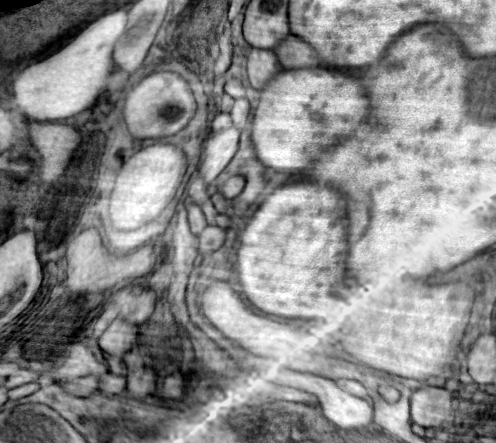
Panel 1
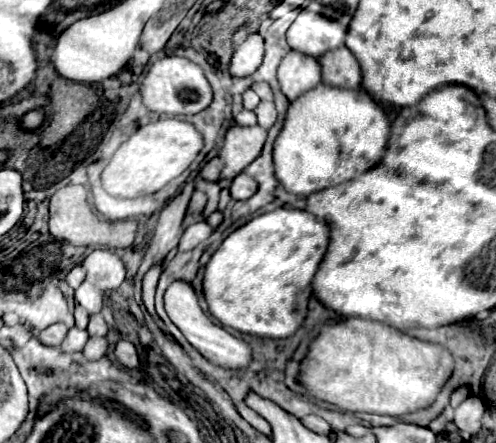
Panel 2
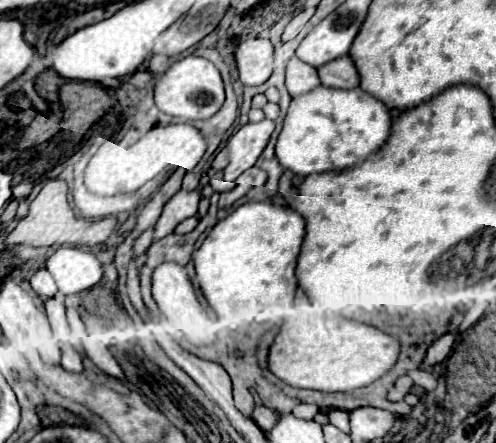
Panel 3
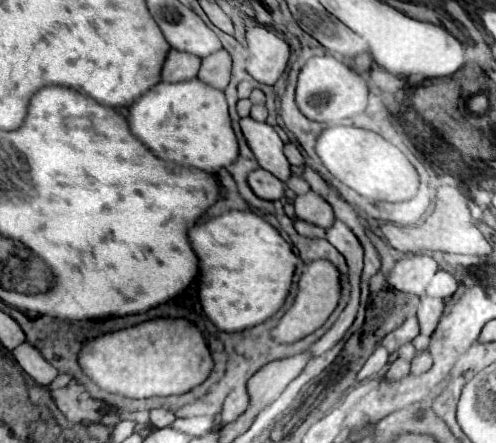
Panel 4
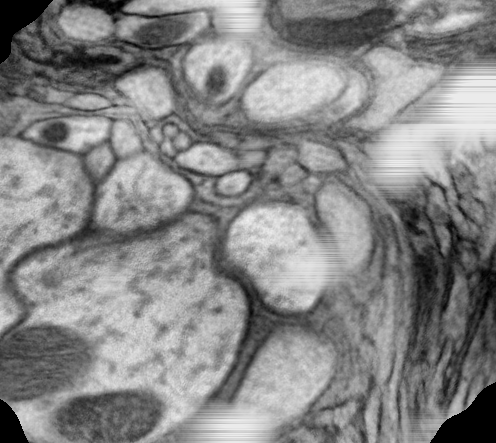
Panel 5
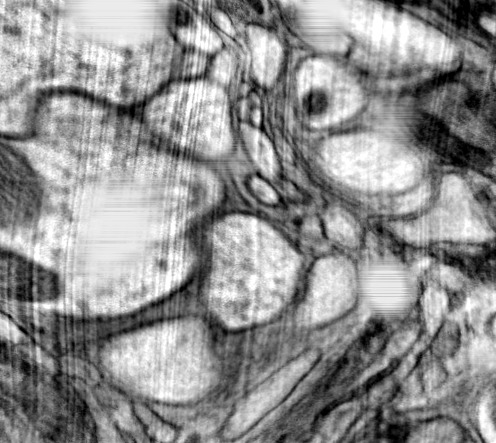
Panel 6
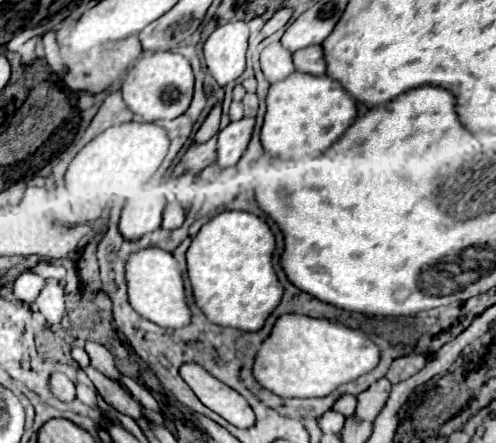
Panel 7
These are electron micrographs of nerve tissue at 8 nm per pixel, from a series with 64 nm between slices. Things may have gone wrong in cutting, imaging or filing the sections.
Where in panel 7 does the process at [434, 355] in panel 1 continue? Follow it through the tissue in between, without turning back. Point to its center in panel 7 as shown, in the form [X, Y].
[305, 356]

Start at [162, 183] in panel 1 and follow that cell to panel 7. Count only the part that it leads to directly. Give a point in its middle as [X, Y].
[118, 158]

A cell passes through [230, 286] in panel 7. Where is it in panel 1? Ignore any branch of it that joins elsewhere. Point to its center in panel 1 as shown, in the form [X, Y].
[292, 271]

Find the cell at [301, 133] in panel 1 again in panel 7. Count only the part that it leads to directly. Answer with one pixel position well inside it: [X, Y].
[303, 114]

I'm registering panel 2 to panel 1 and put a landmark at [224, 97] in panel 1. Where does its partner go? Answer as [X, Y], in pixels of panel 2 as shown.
[252, 96]

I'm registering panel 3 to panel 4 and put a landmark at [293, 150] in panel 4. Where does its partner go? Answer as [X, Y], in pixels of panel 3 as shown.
[220, 148]

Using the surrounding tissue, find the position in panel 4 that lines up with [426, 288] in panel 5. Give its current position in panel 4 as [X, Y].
[321, 392]

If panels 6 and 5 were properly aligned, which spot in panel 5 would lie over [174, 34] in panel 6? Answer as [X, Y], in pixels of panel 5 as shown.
[65, 147]

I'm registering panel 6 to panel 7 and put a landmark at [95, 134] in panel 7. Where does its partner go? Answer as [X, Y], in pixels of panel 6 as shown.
[398, 131]

